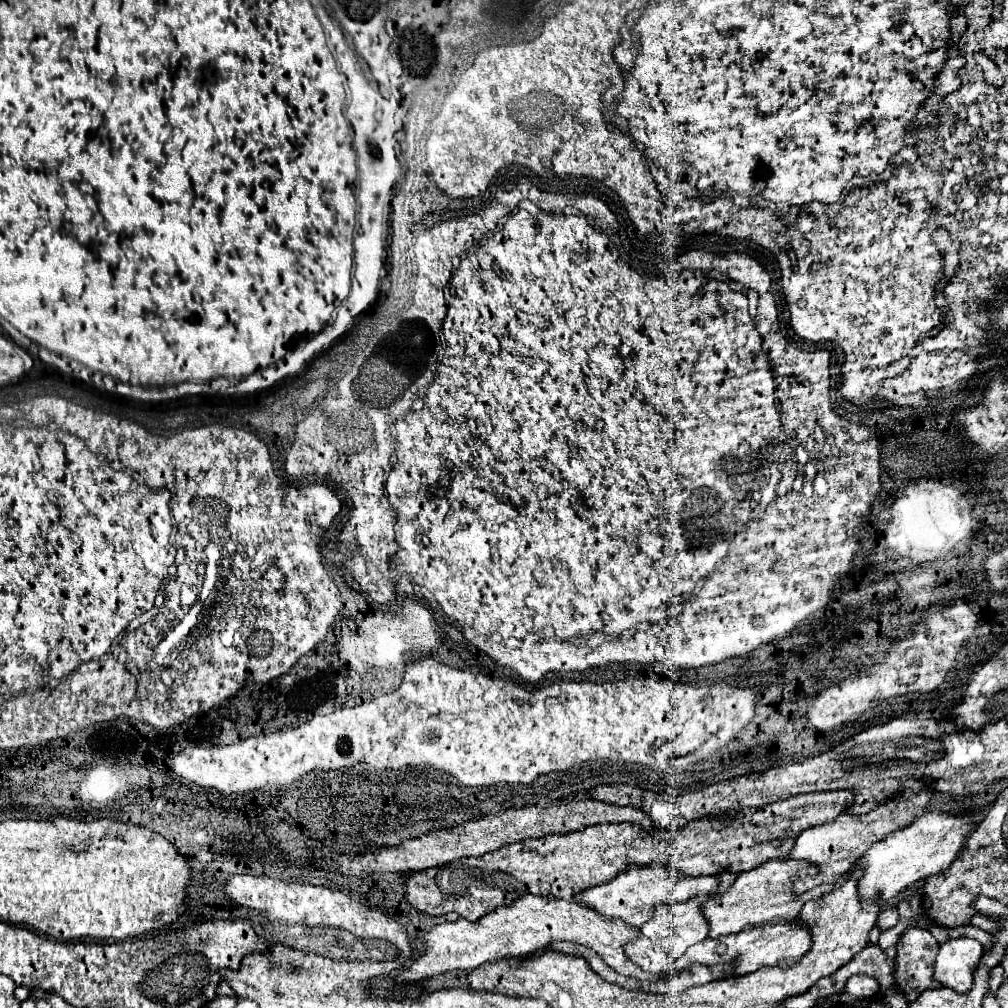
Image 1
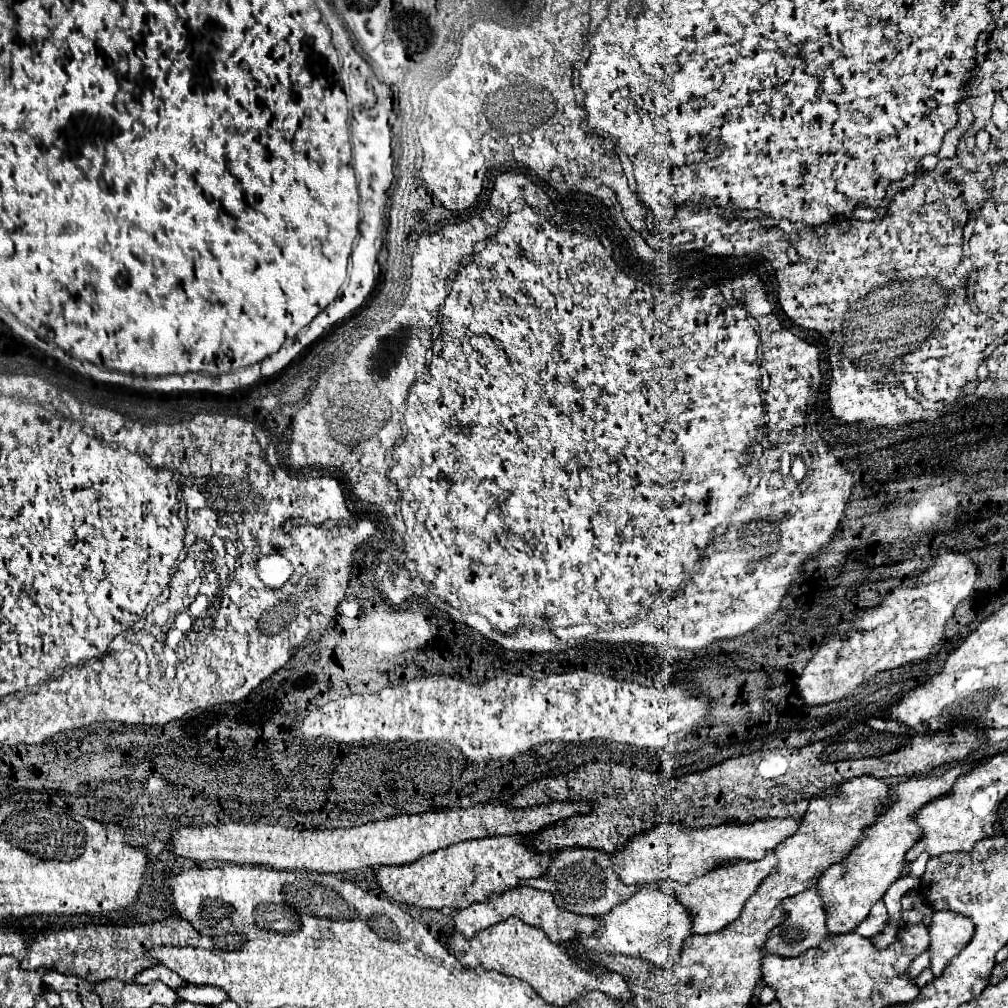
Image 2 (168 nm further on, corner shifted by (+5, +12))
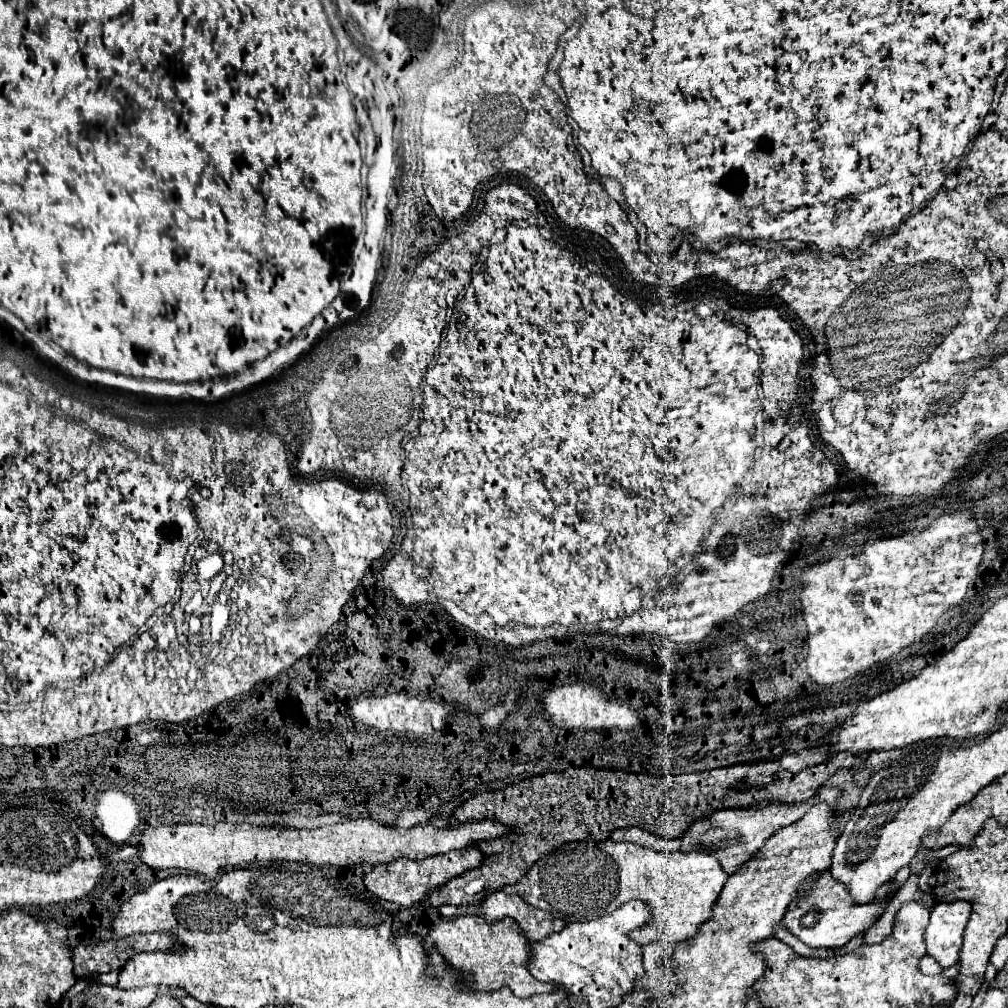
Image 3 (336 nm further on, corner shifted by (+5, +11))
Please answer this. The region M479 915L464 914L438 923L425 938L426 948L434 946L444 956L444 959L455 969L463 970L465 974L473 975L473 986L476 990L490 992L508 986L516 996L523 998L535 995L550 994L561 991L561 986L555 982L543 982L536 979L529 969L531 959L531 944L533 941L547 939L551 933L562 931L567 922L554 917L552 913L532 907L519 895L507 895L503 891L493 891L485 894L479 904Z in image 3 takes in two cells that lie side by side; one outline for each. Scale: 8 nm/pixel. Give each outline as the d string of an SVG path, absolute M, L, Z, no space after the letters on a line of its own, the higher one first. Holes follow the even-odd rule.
M501 890L485 894L479 910L479 916L487 923L496 923L504 918L515 919L531 943L547 939L551 933L562 931L567 925L552 913L530 906L525 898L507 895Z
M464 914L438 923L425 938L426 948L434 946L455 969L473 975L476 990L490 992L508 986L516 996L523 998L561 991L555 982L536 979L529 969L531 942L519 929L515 919L504 918L496 923L487 923L482 916Z

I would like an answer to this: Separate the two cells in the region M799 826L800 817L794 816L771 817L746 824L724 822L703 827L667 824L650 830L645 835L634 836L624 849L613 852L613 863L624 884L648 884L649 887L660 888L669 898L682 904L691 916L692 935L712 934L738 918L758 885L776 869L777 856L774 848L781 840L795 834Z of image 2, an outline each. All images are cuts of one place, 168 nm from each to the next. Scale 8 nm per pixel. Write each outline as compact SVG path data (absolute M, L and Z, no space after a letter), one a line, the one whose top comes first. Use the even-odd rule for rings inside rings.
M794 816L771 817L746 824L724 822L703 827L667 824L650 830L645 835L634 836L624 849L613 852L613 863L618 877L626 885L644 886L658 881L686 885L688 881L703 876L703 873L709 871L719 861L762 860L781 840L795 834L799 826L800 817Z
M769 850L762 860L749 862L744 859L719 861L703 876L688 881L688 884L658 881L649 883L649 887L660 888L669 898L677 900L690 913L692 935L712 934L719 932L738 918L744 904L754 895L758 885L777 866L777 856Z

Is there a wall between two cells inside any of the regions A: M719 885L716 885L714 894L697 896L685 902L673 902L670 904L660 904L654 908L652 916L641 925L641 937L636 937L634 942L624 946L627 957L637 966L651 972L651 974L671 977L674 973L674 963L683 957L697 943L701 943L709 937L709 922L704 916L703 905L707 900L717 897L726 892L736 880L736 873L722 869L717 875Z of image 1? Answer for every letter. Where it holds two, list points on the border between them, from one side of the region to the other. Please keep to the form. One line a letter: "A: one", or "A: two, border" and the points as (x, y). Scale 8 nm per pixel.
A: one

